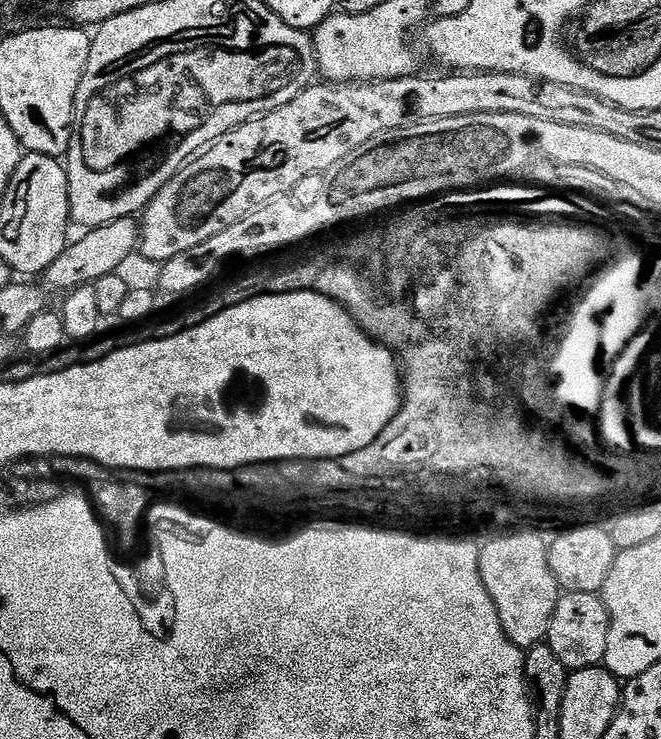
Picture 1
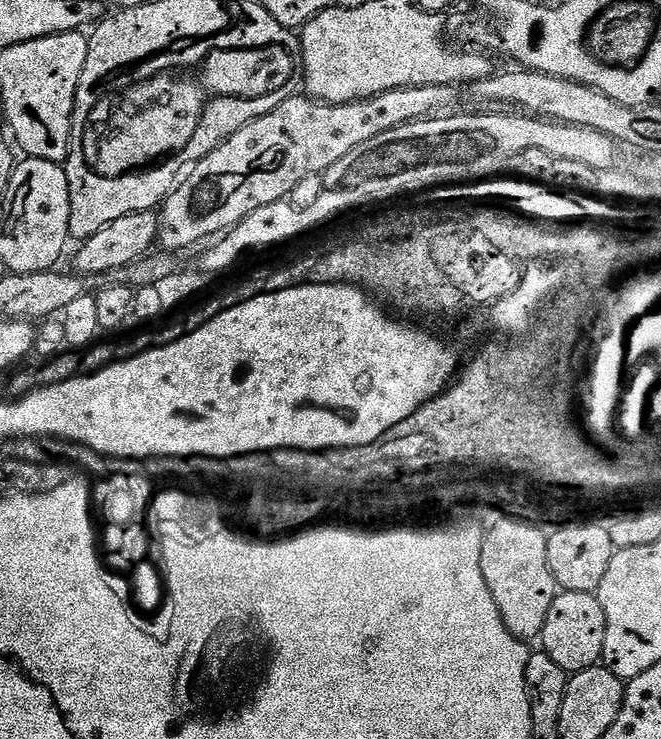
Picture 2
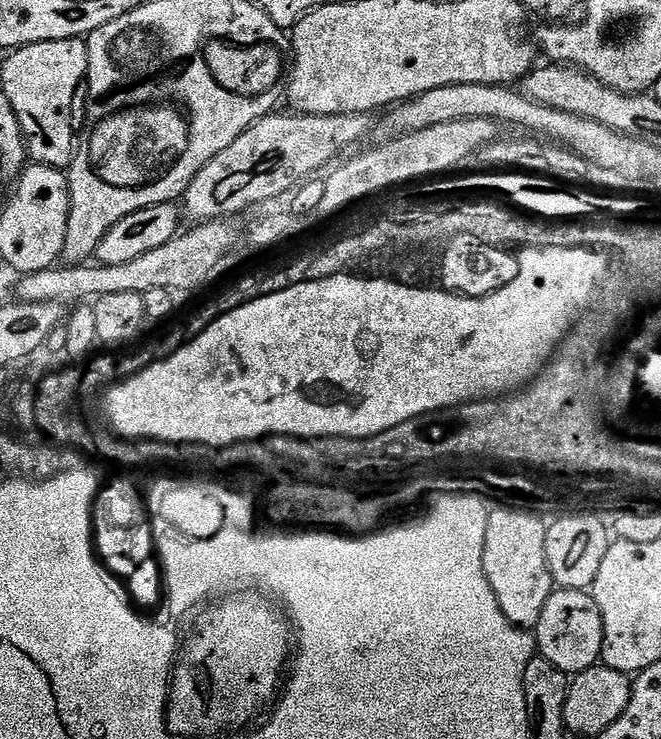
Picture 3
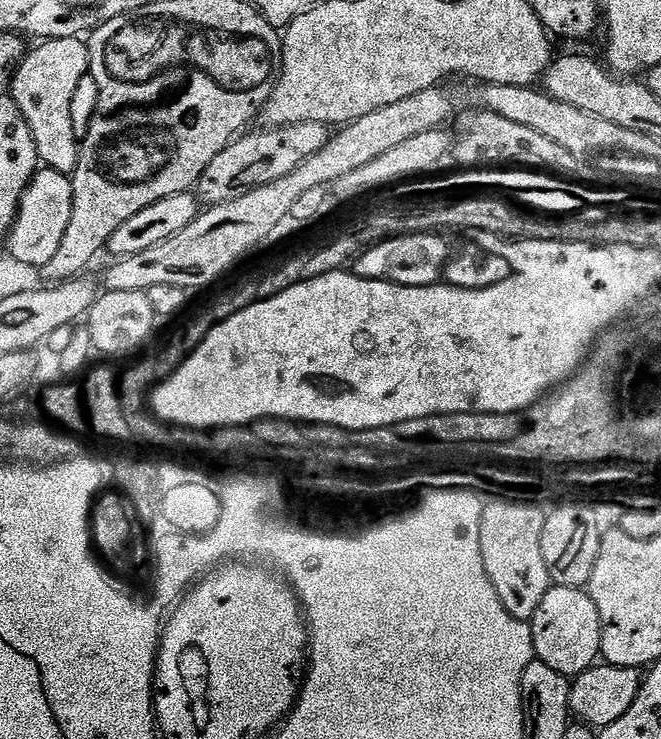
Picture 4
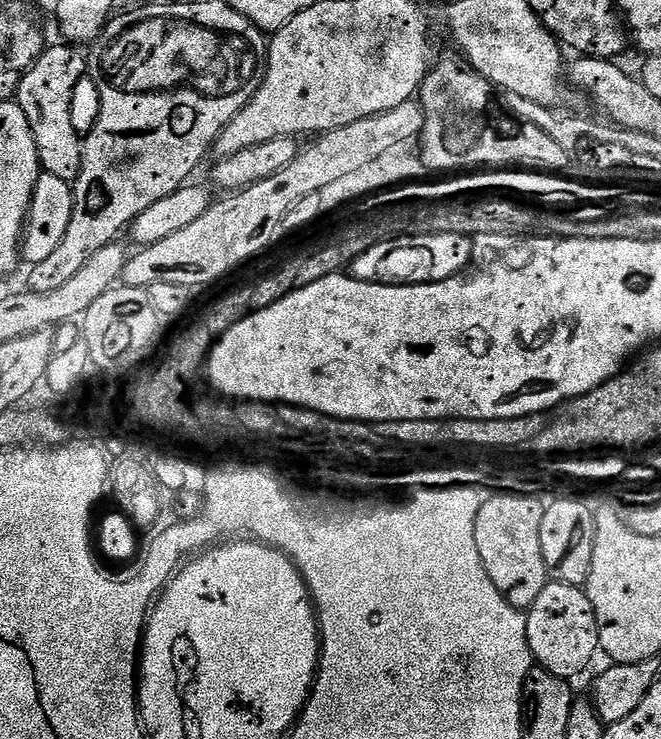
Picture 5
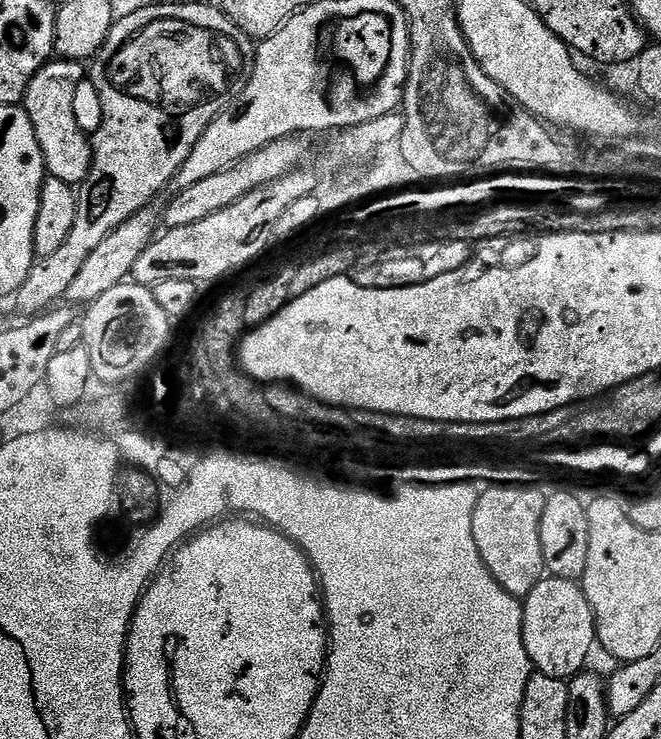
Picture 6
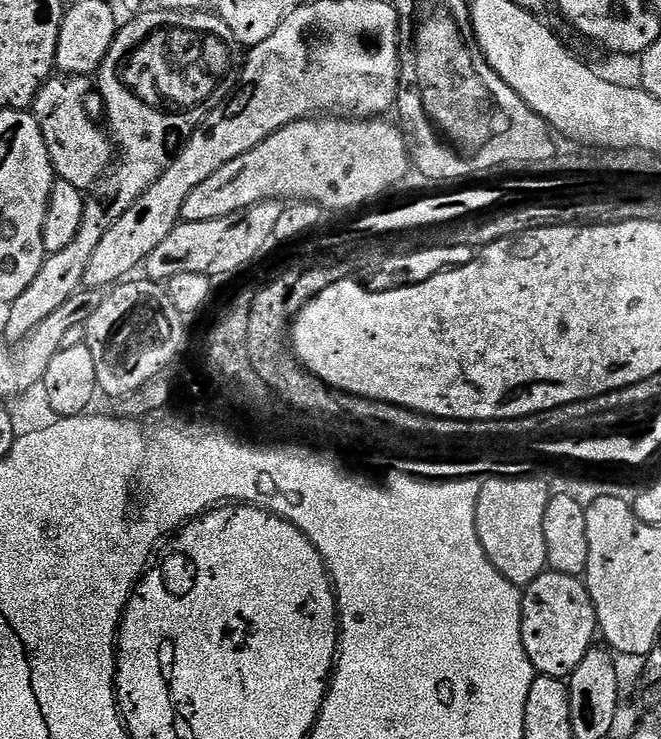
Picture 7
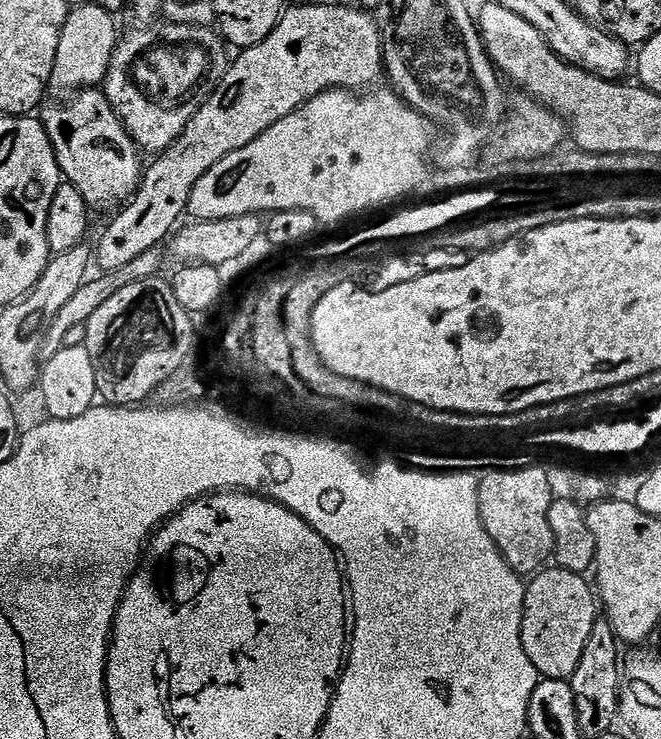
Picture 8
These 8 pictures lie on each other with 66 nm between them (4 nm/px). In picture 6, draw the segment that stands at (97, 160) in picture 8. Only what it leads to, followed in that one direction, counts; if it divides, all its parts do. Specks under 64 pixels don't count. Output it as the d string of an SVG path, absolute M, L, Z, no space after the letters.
M53 58L42 66L30 82L22 101L30 122L34 122L34 134L42 146L44 167L48 176L62 182L79 186L88 177L92 169L92 142L89 133L80 129L80 120L76 117L76 87L86 72L81 61Z

